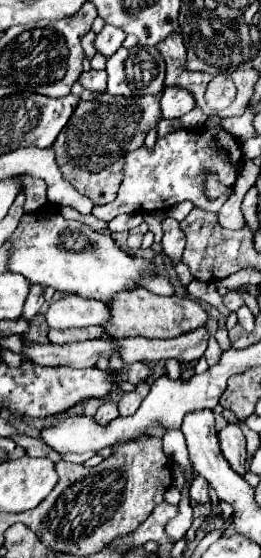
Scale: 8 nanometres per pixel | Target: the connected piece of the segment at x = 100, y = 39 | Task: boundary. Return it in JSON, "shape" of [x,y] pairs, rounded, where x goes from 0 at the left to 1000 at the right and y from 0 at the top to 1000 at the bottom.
{"shape":[[[398,45],[398,52],[368,63],[368,73],[360,73],[360,88],[398,99],[398,102],[421,102],[444,95],[444,88],[467,81],[475,73],[475,59],[467,52],[437,48],[437,45]]]}

